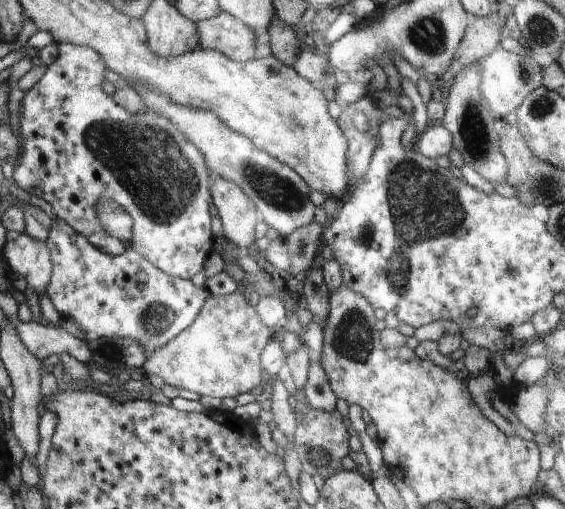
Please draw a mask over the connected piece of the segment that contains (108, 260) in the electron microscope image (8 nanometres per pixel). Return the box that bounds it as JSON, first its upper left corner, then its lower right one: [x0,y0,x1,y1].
[46,198,208,356]

